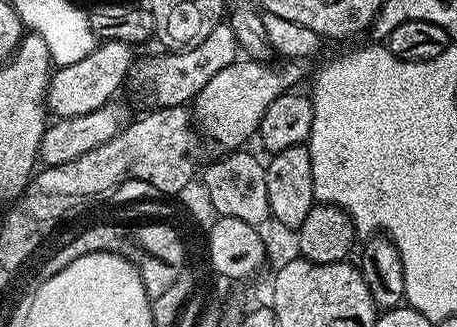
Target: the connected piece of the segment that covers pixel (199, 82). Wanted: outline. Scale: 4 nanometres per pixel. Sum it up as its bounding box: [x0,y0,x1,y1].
[132,22,239,107]

